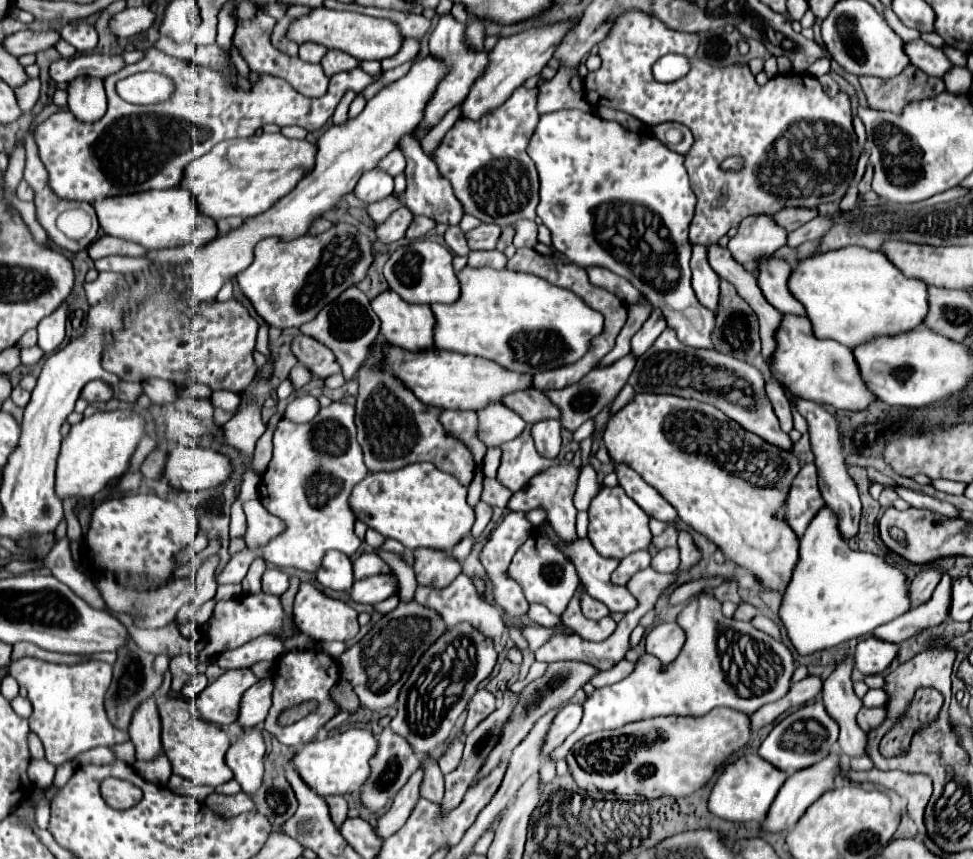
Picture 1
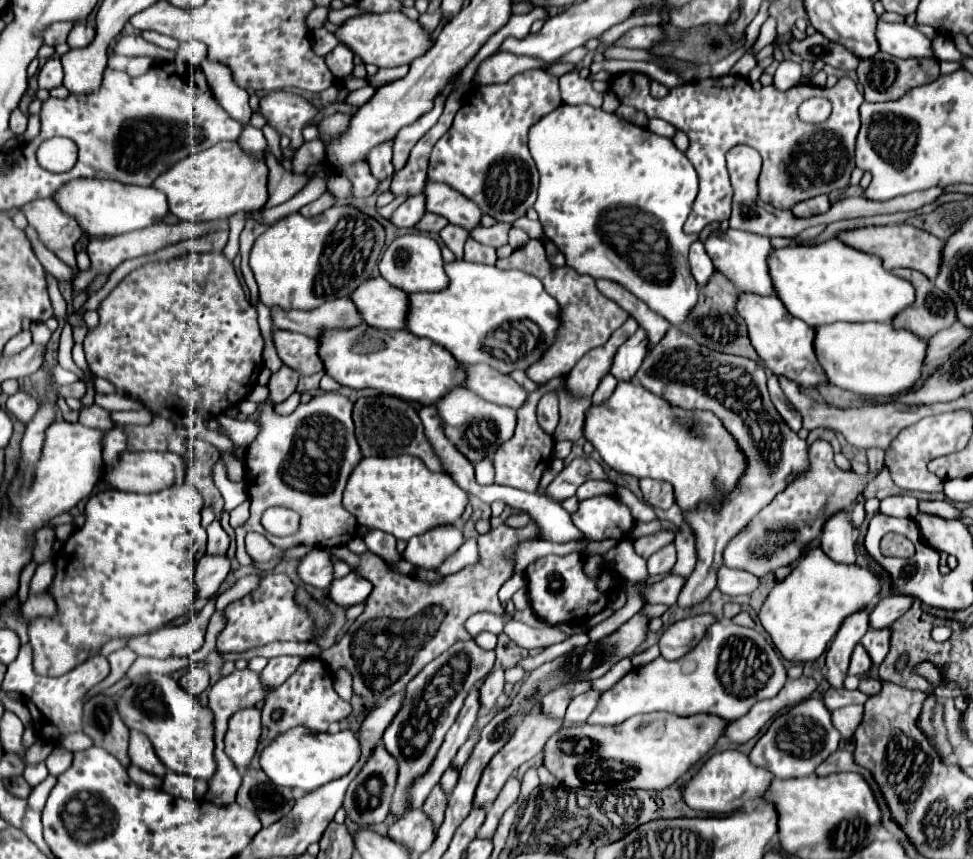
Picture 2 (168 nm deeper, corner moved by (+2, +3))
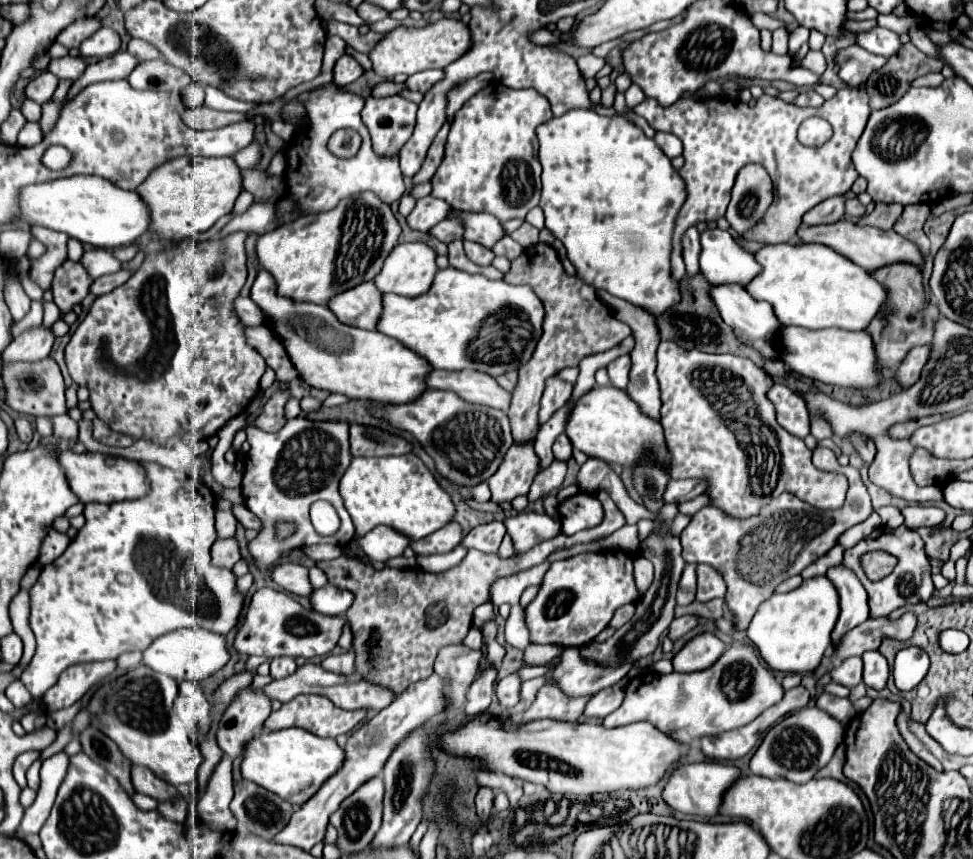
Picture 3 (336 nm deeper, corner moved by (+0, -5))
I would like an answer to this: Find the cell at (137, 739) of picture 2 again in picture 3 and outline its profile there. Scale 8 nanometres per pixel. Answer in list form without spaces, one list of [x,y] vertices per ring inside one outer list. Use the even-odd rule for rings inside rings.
[[[132,764],[132,782],[134,782],[134,788],[138,792],[148,794],[148,796],[156,798],[158,802],[178,796],[178,790],[172,784],[160,780],[148,768],[140,768],[138,764]]]

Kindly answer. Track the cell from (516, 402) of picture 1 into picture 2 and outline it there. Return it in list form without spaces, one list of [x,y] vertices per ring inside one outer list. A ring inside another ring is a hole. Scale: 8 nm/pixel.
[[[464,364],[462,370],[466,372],[464,388],[488,402],[516,410],[526,400],[526,392],[520,384],[508,378],[508,374],[496,372],[488,364]]]

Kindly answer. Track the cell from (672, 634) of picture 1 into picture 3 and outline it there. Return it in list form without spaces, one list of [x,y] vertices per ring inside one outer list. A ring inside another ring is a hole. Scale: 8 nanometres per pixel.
[[[704,632],[688,640],[682,650],[672,658],[676,672],[696,672],[712,666],[726,650],[726,644],[712,632]]]

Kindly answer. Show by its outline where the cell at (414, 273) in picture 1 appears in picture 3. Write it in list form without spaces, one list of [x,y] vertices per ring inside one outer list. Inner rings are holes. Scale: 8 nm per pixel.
[[[404,242],[384,260],[382,272],[376,276],[374,284],[380,292],[414,298],[430,290],[436,272],[436,252],[428,244]]]

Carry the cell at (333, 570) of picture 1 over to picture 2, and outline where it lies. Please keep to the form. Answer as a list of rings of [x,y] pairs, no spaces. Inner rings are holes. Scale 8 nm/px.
[[[312,550],[312,552],[308,552],[300,560],[296,572],[298,572],[298,578],[304,584],[326,590],[328,584],[332,582],[332,558],[330,558],[328,550]]]

